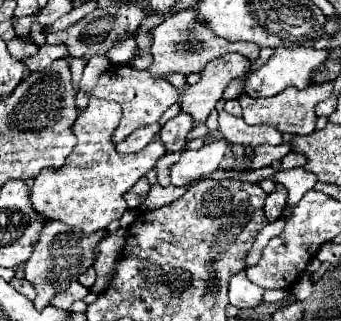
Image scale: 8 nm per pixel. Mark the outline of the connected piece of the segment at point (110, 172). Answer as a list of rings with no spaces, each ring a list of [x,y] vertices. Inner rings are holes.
[[[96,54],[96,58],[88,60],[84,68],[84,76],[80,80],[80,90],[88,96],[88,106],[78,114],[76,122],[72,124],[78,142],[62,168],[42,170],[34,178],[34,186],[32,186],[32,204],[36,212],[40,212],[50,220],[58,220],[62,224],[80,228],[82,234],[94,234],[98,230],[106,230],[112,220],[120,220],[120,216],[128,208],[124,200],[124,192],[132,188],[142,176],[146,176],[148,170],[156,164],[156,160],[162,154],[166,154],[160,140],[152,140],[138,154],[116,152],[112,134],[122,118],[122,108],[114,100],[98,100],[92,96],[92,90],[100,74],[108,68],[110,68],[110,60],[106,56]]]

